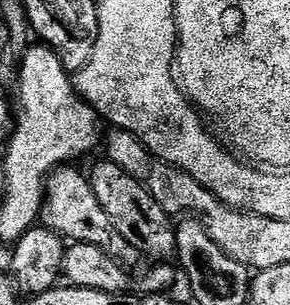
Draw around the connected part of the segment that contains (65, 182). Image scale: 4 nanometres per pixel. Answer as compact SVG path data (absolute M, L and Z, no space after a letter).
M64 164L48 174L47 189L43 192L43 209L39 212L41 226L62 239L72 238L72 243L101 248L116 259L132 257L131 246L123 239L121 232L117 232L113 220L109 220L105 213L105 208L101 208L97 192L93 192L90 177L84 171L82 174L79 168L75 164Z

